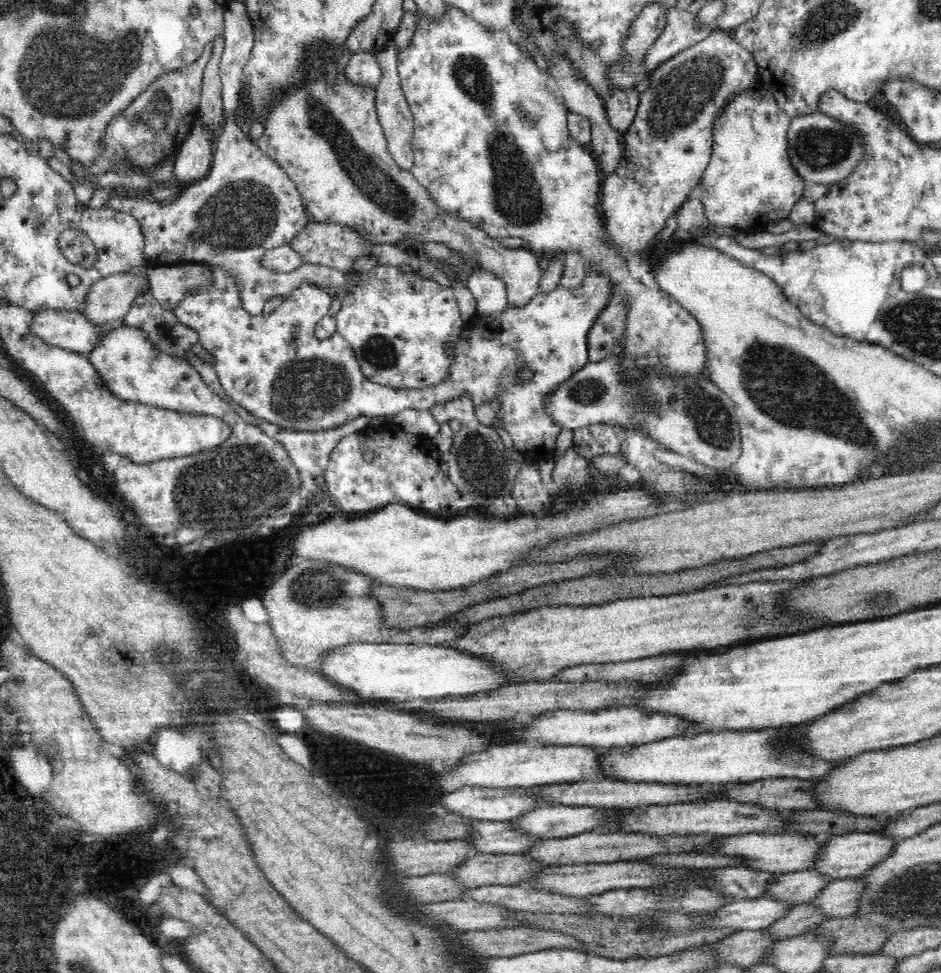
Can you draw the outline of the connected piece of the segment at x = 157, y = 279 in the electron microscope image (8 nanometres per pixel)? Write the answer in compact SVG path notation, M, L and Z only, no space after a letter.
M205 264L146 266L149 288L164 310L176 310L184 296L212 284L212 271Z

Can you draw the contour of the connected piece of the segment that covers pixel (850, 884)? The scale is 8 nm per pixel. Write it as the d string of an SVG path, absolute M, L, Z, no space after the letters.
M862 878L836 879L817 894L811 904L828 919L852 917L858 910L858 900L866 891Z

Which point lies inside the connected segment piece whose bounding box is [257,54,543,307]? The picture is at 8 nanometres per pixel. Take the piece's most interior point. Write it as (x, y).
(353, 180)

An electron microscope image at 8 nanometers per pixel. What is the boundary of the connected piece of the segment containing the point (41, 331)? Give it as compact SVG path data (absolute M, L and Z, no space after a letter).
M44 308L35 312L29 330L50 346L87 354L99 344L107 325L92 324L80 310Z

